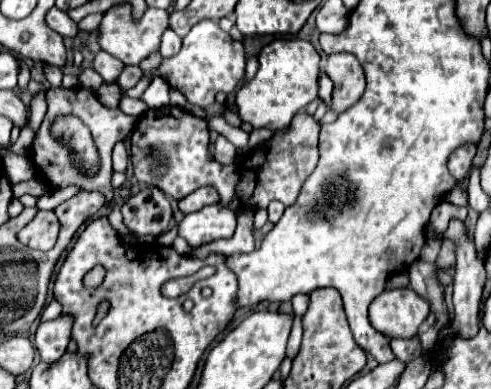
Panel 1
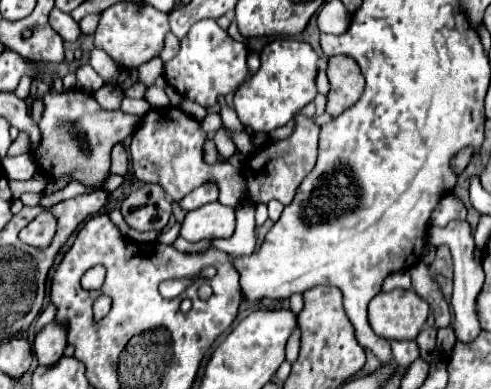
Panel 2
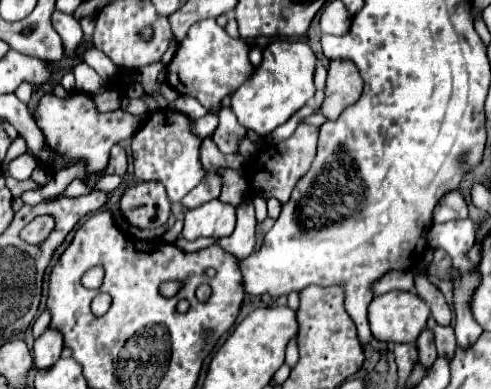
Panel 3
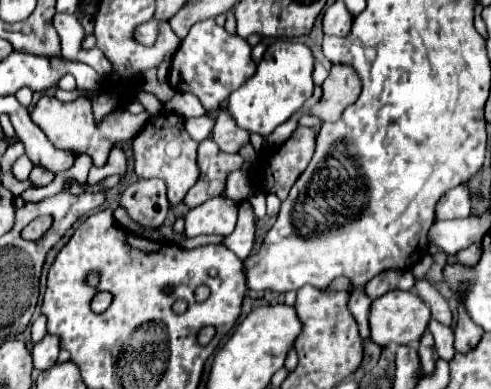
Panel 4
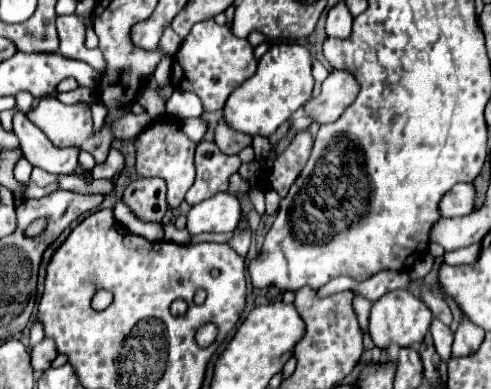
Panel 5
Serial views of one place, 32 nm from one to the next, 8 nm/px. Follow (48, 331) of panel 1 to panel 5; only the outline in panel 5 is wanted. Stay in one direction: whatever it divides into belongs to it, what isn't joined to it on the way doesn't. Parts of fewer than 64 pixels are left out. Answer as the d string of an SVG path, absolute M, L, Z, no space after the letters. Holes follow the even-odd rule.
M44 338L40 344L36 344L36 346L32 348L32 368L34 368L34 370L50 368L56 356L58 356L56 344L52 344L52 340Z

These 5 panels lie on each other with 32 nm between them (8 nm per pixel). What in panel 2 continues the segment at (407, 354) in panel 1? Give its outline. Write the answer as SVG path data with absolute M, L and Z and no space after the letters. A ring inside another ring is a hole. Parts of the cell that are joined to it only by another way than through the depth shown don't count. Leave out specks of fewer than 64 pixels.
M392 340L392 354L394 360L402 366L402 372L420 356L416 340Z

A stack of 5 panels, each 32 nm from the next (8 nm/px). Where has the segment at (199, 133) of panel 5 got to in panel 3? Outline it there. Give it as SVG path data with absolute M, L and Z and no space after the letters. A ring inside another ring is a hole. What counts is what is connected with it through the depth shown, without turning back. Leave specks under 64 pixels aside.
M208 112L204 118L192 120L192 122L194 122L196 132L198 132L202 138L206 138L206 136L212 136L212 132L216 130L216 126L218 126L218 116L216 116L214 112Z

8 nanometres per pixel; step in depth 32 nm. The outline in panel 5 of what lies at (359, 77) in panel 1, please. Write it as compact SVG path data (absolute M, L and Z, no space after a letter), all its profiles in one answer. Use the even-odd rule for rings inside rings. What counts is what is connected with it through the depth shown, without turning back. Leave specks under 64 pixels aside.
M332 68L332 72L322 84L320 96L310 100L304 106L304 112L306 116L314 118L320 124L334 122L356 100L358 92L360 92L360 84L356 84L352 72Z

